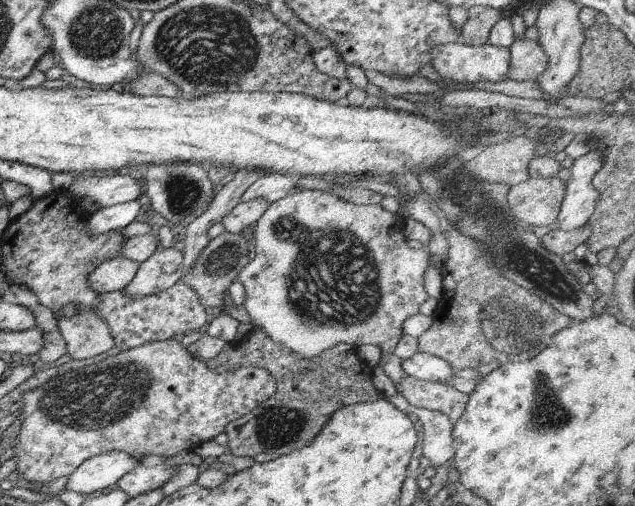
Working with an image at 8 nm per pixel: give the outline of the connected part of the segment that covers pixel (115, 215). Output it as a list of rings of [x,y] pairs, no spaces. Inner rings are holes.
[[[137,200],[104,207],[87,217],[87,229],[91,235],[124,229],[134,221],[140,209]]]

